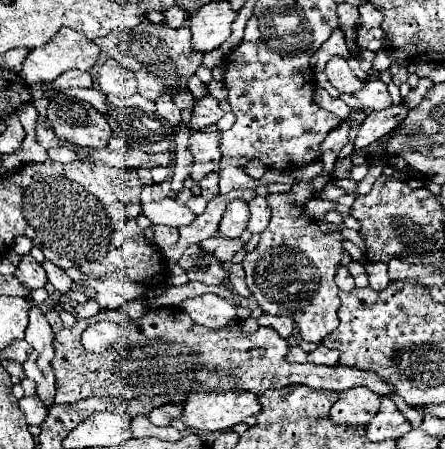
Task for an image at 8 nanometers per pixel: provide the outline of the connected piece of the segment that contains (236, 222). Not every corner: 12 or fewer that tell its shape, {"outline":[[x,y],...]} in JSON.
{"outline":[[232,199],[220,221],[220,237],[240,237],[250,209]]}

